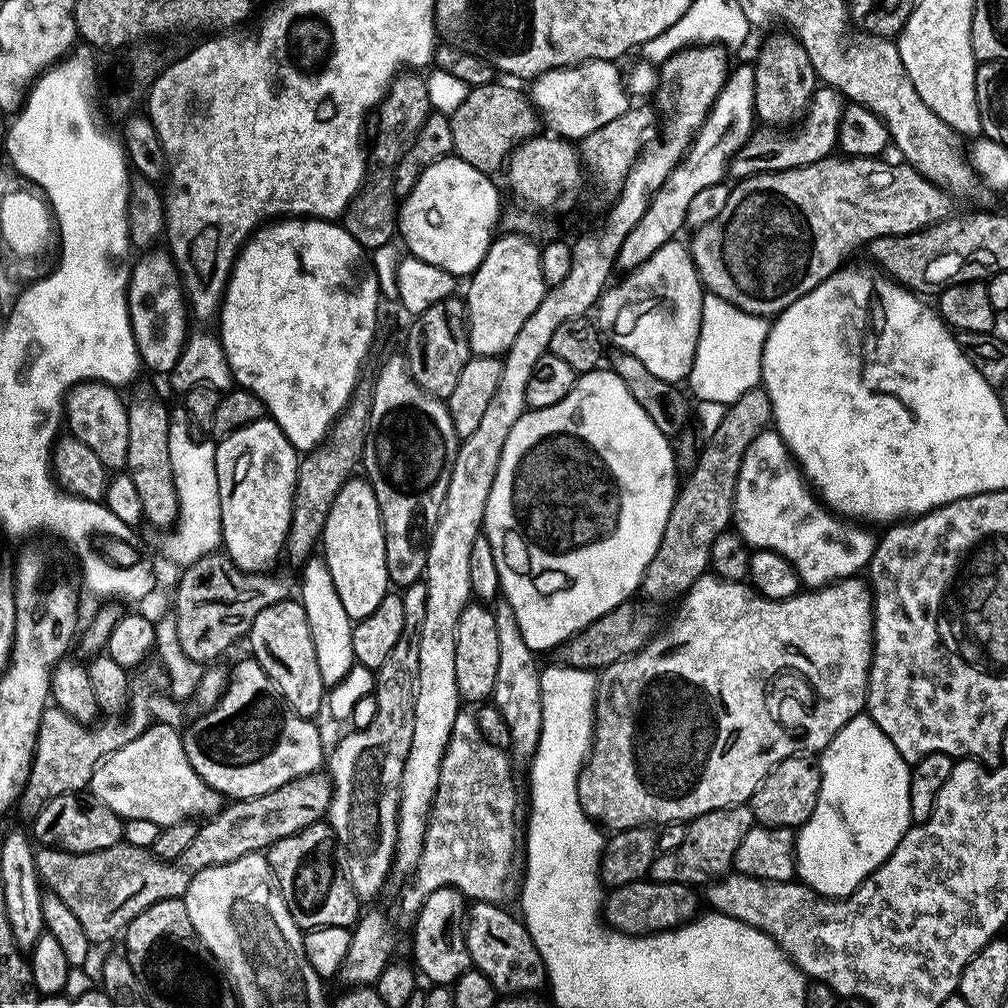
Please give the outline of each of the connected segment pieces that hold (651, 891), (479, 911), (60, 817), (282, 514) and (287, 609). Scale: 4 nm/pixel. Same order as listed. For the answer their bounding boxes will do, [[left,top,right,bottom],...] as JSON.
[[606,878,701,936],[466,902,546,994],[31,794,125,852],[216,418,301,573],[251,598,326,718]]

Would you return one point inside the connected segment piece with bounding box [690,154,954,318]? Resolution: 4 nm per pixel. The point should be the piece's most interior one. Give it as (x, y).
(781, 234)

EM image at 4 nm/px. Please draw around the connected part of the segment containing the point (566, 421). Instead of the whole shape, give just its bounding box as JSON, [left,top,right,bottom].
[483,370,678,653]

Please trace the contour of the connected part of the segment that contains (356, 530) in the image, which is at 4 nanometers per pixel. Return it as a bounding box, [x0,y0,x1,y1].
[322,479,390,622]

